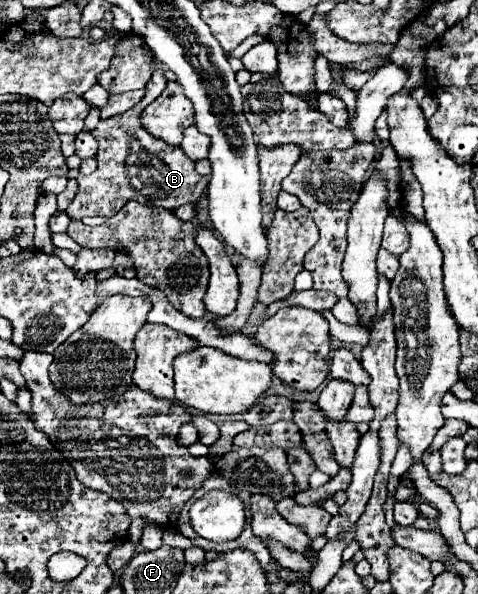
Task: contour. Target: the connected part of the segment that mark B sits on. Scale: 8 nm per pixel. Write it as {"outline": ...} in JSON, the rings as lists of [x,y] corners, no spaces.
{"outline":[[[159,68],[145,86],[145,96],[139,104],[127,110],[121,116],[113,116],[109,120],[101,120],[93,130],[95,140],[99,142],[97,162],[99,168],[89,176],[79,176],[79,190],[65,210],[71,220],[81,220],[85,216],[113,216],[123,208],[125,202],[137,200],[145,206],[161,206],[167,210],[175,210],[183,204],[197,202],[207,190],[207,176],[197,174],[195,164],[183,154],[181,148],[167,146],[167,142],[159,142],[159,138],[147,134],[143,124],[139,122],[141,112],[147,104],[151,104],[165,88],[167,80],[163,70]]]}

